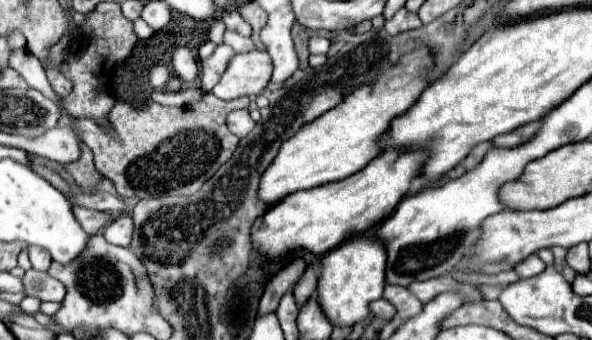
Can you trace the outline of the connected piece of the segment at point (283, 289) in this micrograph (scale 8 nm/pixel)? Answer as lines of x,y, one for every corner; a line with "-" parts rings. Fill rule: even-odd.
295,258
291,264
287,264
281,272
277,272
269,284
265,286
265,294
259,302
259,314
257,316
265,316
265,314
271,314
277,310
279,306
279,300
293,290
293,286
299,282
299,278
303,276
305,272
305,262
301,258

